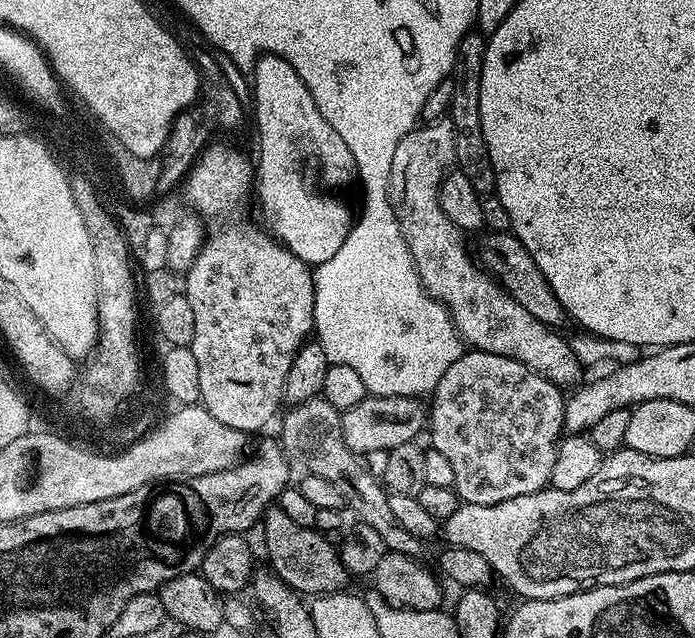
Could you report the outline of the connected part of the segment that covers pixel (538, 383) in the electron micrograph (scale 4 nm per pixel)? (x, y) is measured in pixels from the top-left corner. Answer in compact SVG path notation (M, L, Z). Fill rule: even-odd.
M466 350L442 374L442 382L430 397L431 447L450 461L456 478L455 490L465 504L490 506L522 494L534 494L549 487L556 450L564 432L564 401L561 385L530 370L522 362L502 354Z

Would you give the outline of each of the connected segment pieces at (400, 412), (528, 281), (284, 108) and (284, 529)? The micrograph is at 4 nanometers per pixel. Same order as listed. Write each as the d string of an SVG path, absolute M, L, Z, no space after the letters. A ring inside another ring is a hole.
M365 396L362 402L358 402L358 406L350 406L342 413L340 417L342 422L342 434L346 446L350 446L350 450L357 454L365 454L364 452L380 452L387 453L388 449L394 446L402 446L403 444L413 443L417 439L416 435L426 428L426 404L423 399L414 396Z
M488 232L481 235L480 238L478 260L488 275L494 277L510 293L514 302L518 302L518 306L522 306L522 310L534 314L534 318L538 318L538 322L547 324L553 330L563 329L564 320L566 321L564 308L558 302L554 290L550 290L550 282L546 282L546 274L542 274L542 270L538 270L538 262L534 262L534 258L530 258L526 246L522 246L520 239L511 232Z
M261 56L250 73L250 83L251 103L256 104L256 132L260 135L260 164L258 160L254 168L255 199L260 199L260 212L268 223L265 224L267 231L308 265L318 266L338 254L342 242L346 242L346 234L352 229L354 212L348 209L346 201L336 196L308 192L308 164L320 164L325 182L336 188L344 180L344 171L353 167L352 155L346 150L346 142L342 142L342 137L334 131L334 126L318 114L318 106L314 106L306 82L302 82L298 70L294 70L286 58Z
M273 506L264 513L262 521L262 529L264 528L264 548L268 551L268 560L271 571L275 572L278 578L292 587L295 592L307 594L309 597L315 598L323 593L334 593L341 591L345 587L344 583L350 580L350 573L340 560L340 553L337 545L331 544L329 537L325 533L316 528L307 528L306 526L298 526L298 522L290 522L287 514L282 514L279 506Z

